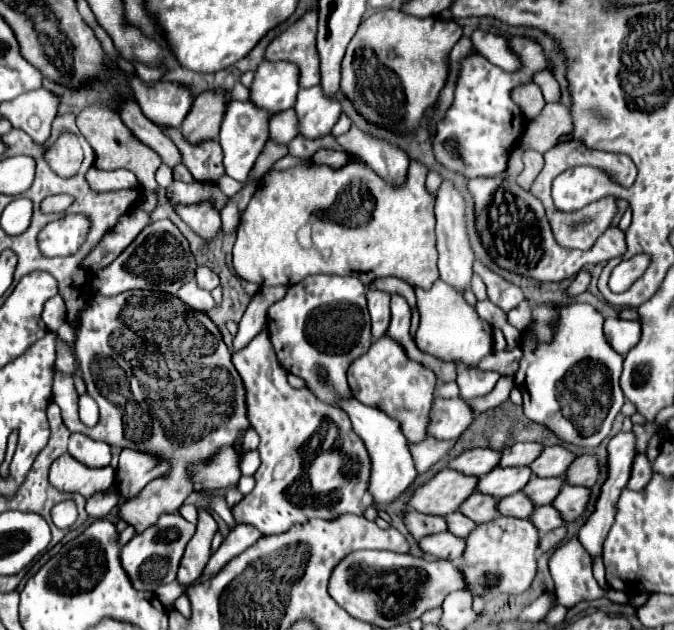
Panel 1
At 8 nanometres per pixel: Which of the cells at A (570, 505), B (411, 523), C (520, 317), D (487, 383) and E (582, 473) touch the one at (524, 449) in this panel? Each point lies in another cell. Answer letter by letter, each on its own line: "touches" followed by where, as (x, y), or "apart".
A: apart
B: apart
C: apart
D: apart
E: apart

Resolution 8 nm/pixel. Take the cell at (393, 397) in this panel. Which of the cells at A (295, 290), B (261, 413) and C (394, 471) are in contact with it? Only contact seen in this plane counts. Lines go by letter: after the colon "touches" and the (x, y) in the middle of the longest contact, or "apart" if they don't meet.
A: touches (349, 366)
B: apart
C: touches (384, 413)

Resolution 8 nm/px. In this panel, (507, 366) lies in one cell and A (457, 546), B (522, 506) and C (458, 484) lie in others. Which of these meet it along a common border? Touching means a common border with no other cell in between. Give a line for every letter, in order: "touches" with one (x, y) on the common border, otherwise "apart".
A: apart
B: apart
C: apart

